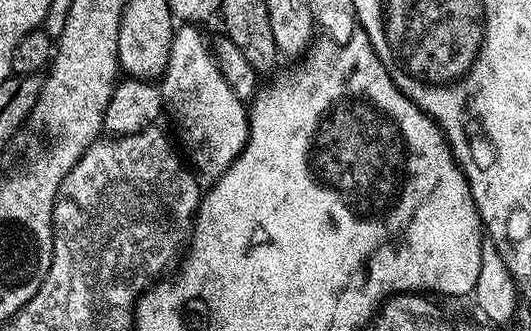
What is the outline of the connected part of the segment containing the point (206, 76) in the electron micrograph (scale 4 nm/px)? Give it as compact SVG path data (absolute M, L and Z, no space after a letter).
M180 26L173 31L170 62L166 66L158 87L164 103L163 111L172 119L172 124L176 127L175 139L191 171L201 185L211 186L235 162L238 154L244 149L244 143L248 140L248 108L245 101L234 94L234 90L220 73L213 49L208 40L204 41L204 36L200 31L201 29L196 26Z

